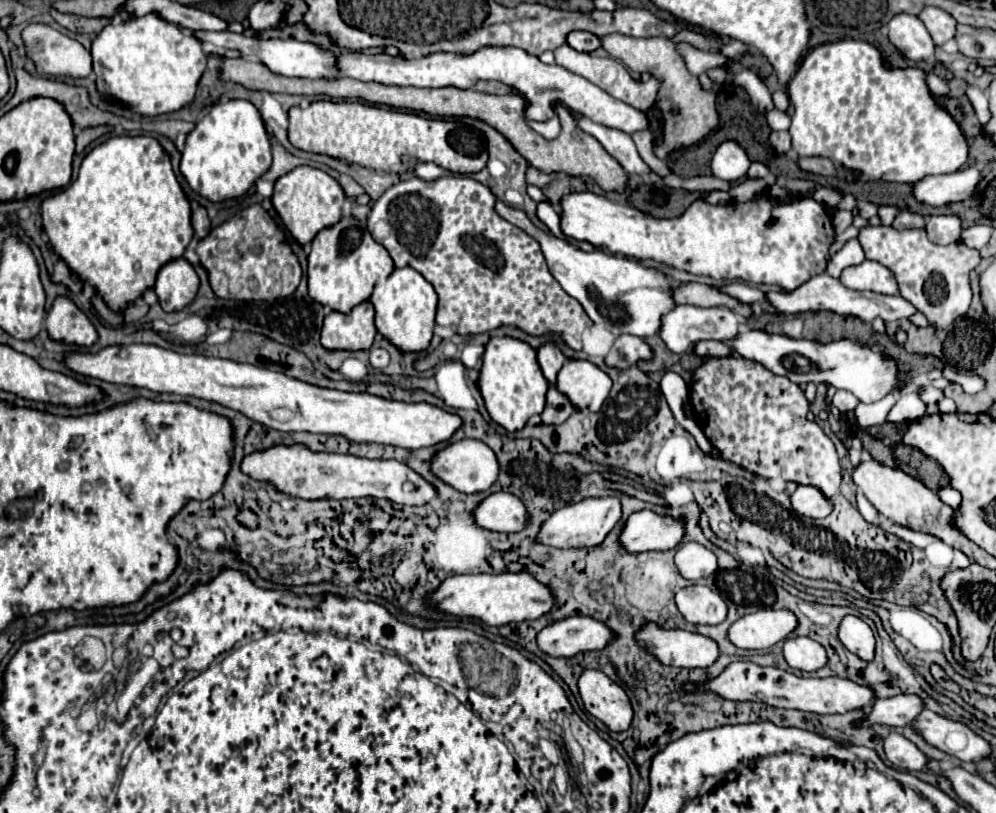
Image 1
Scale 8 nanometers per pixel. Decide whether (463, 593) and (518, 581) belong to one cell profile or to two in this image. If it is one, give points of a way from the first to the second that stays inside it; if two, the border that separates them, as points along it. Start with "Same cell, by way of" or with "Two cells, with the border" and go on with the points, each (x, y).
Same cell, by way of (490, 585)

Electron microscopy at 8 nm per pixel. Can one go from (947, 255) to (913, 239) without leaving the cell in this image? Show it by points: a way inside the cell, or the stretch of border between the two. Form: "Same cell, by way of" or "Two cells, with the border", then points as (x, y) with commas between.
Same cell, by way of (922, 244)

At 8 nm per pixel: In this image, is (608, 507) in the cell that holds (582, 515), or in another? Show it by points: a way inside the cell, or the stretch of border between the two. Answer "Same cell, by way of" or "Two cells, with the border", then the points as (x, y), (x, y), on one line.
Same cell, by way of (595, 512)

